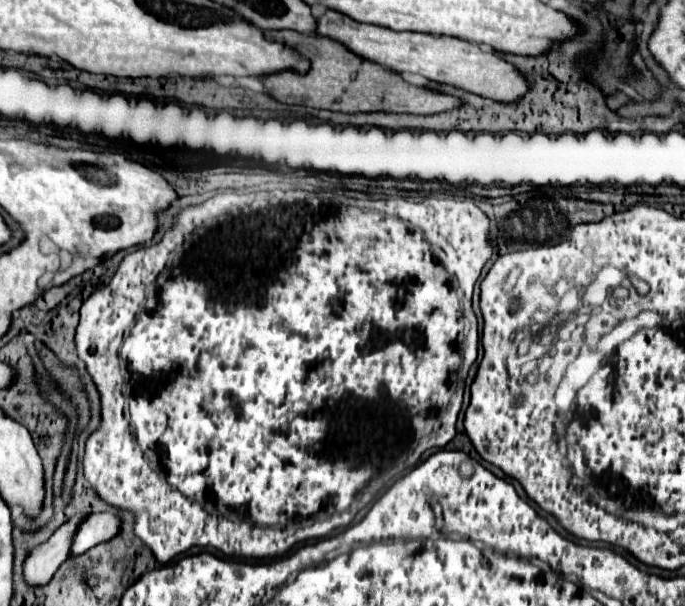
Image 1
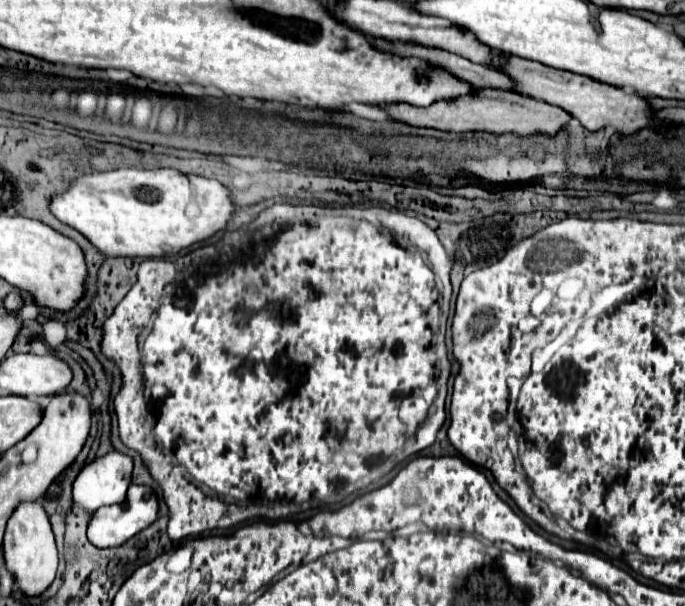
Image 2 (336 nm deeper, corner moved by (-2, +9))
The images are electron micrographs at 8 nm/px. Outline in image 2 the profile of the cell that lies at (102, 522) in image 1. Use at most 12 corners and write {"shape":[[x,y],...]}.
{"shape":[[131,484],[121,504],[93,512],[87,538],[121,546],[157,520],[149,486]]}

